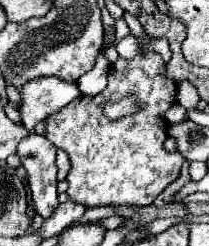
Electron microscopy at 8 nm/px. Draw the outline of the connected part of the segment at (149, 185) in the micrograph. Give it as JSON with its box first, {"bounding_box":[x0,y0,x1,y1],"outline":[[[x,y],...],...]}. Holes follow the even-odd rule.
{"bounding_box":[45,49,183,207],"outline":[[[139,49],[139,53],[133,59],[123,59],[119,57],[117,63],[113,63],[109,67],[109,75],[107,75],[107,89],[95,97],[89,95],[81,95],[77,97],[73,103],[69,103],[67,107],[63,107],[61,111],[49,115],[45,119],[45,137],[59,149],[63,149],[69,159],[71,159],[71,169],[67,173],[67,181],[69,181],[69,189],[67,195],[71,201],[83,203],[87,207],[93,205],[135,205],[135,207],[143,207],[143,205],[151,205],[153,199],[179,177],[181,165],[183,165],[183,157],[173,151],[165,151],[163,149],[163,141],[167,139],[165,135],[165,111],[169,105],[175,103],[177,97],[177,87],[171,85],[171,79],[167,79],[163,75],[163,59],[159,53],[151,51],[151,49]],[[123,95],[137,95],[137,105],[139,105],[139,113],[123,117],[119,121],[109,121],[103,117],[101,111],[101,103],[105,101],[117,101]]]}

